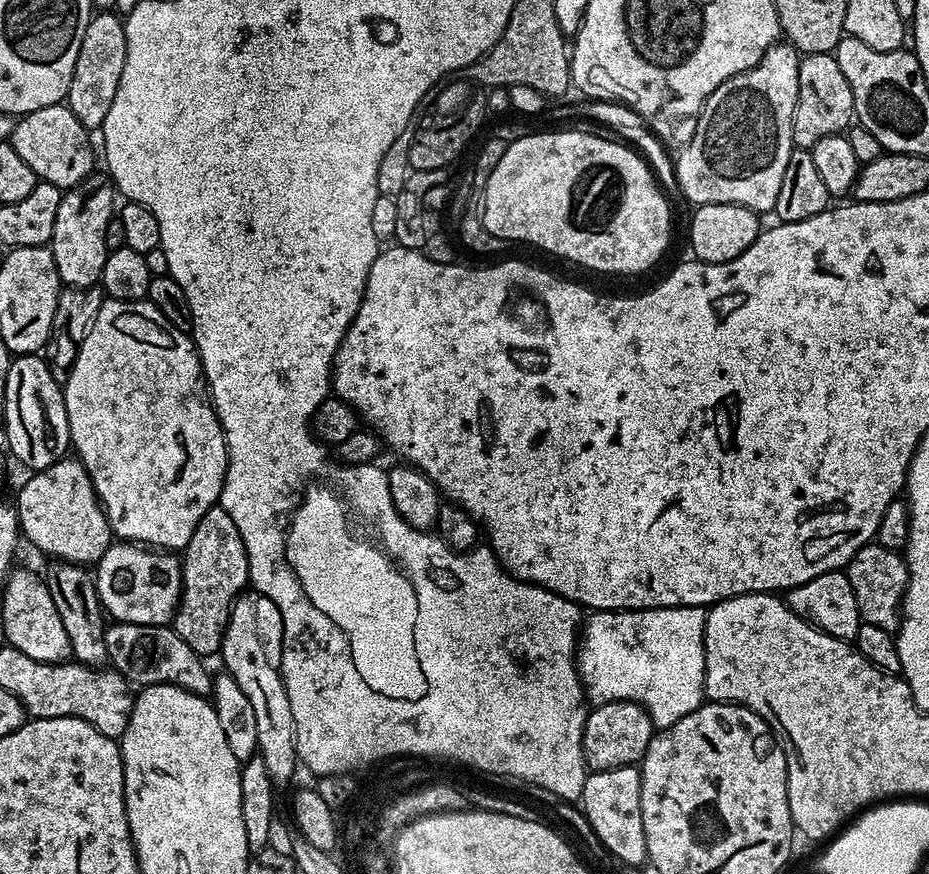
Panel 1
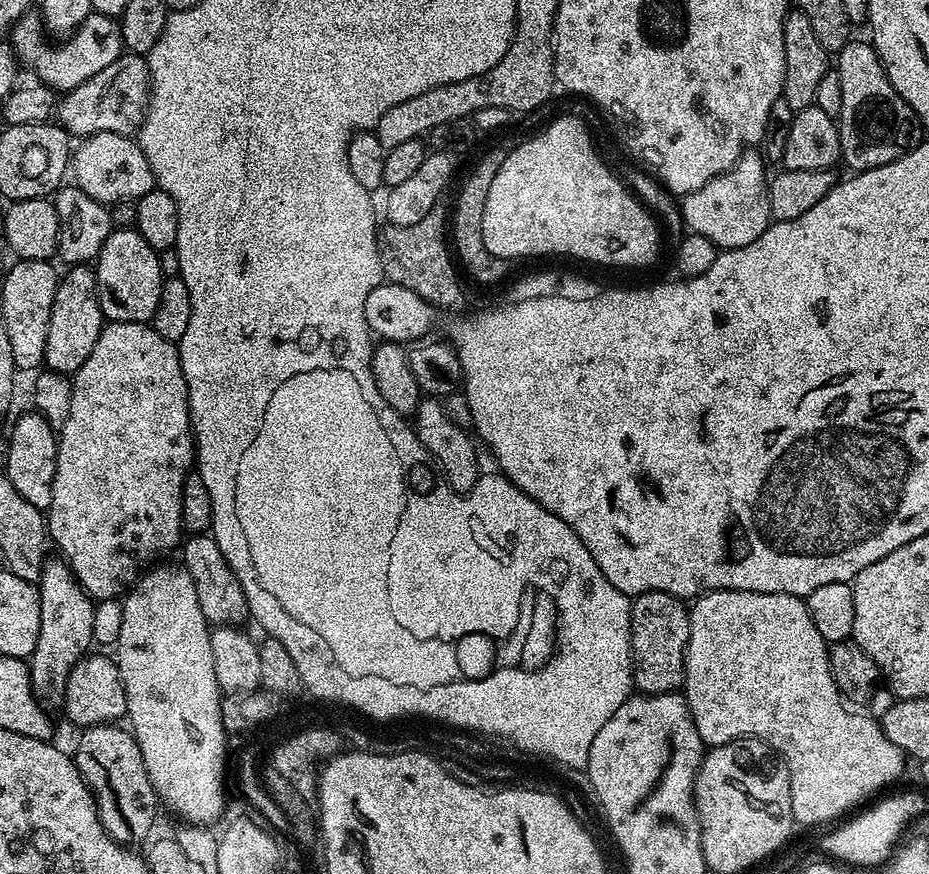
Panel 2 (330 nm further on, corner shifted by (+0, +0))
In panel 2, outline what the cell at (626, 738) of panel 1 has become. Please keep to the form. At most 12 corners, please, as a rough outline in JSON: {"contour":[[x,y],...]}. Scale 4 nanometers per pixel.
{"contour":[[679,596],[631,601],[632,683],[680,692],[689,609]]}

